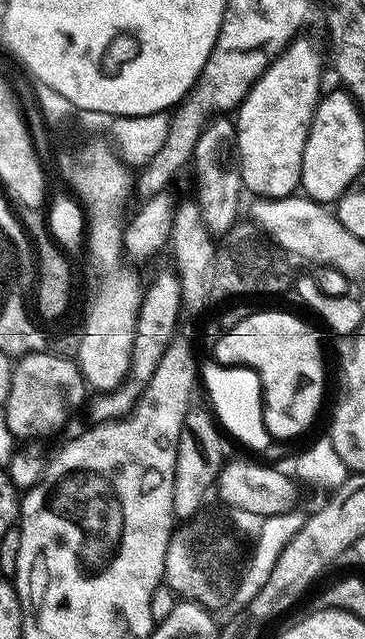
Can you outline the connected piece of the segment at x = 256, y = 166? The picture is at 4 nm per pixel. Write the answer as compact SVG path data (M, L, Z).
M293 40L292 44L268 66L252 89L244 97L239 109L234 113L236 126L236 156L240 162L240 174L244 188L260 199L291 197L300 189L302 175L302 155L306 151L306 139L310 123L314 119L316 104L322 96L320 89L320 55L308 41Z

